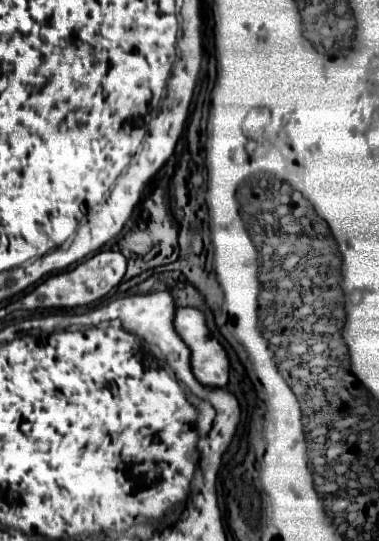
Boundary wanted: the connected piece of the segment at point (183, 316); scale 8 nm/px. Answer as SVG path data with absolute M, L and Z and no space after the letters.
M177 308L173 328L191 350L189 360L193 366L193 376L197 376L205 388L225 388L229 358L223 346L211 338L205 326L205 316L195 308Z

